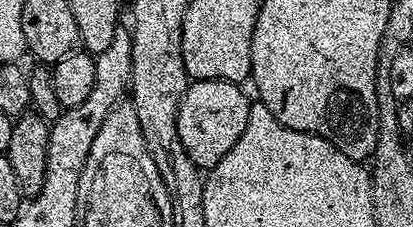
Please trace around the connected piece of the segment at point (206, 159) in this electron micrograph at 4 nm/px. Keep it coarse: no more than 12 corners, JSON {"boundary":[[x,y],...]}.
{"boundary":[[200,79],[178,107],[198,168],[240,141],[252,102],[239,84]]}

